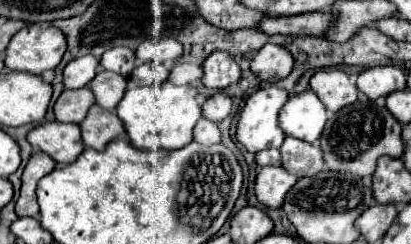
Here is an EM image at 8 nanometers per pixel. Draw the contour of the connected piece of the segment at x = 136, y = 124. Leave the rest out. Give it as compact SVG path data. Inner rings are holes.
M168 80L158 86L130 88L116 106L116 114L124 122L132 146L144 150L178 150L192 142L192 130L202 118L202 106L196 96L198 90L194 86L176 86Z

